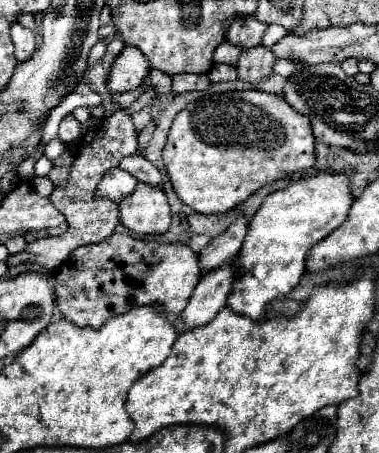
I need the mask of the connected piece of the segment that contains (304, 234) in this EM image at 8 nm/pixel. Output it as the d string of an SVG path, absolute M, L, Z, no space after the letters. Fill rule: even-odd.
M317 171L315 175L293 179L287 187L269 193L249 223L249 233L239 253L243 277L235 283L227 305L237 313L261 319L269 301L291 293L299 285L309 251L347 221L353 199L349 177L335 171Z

